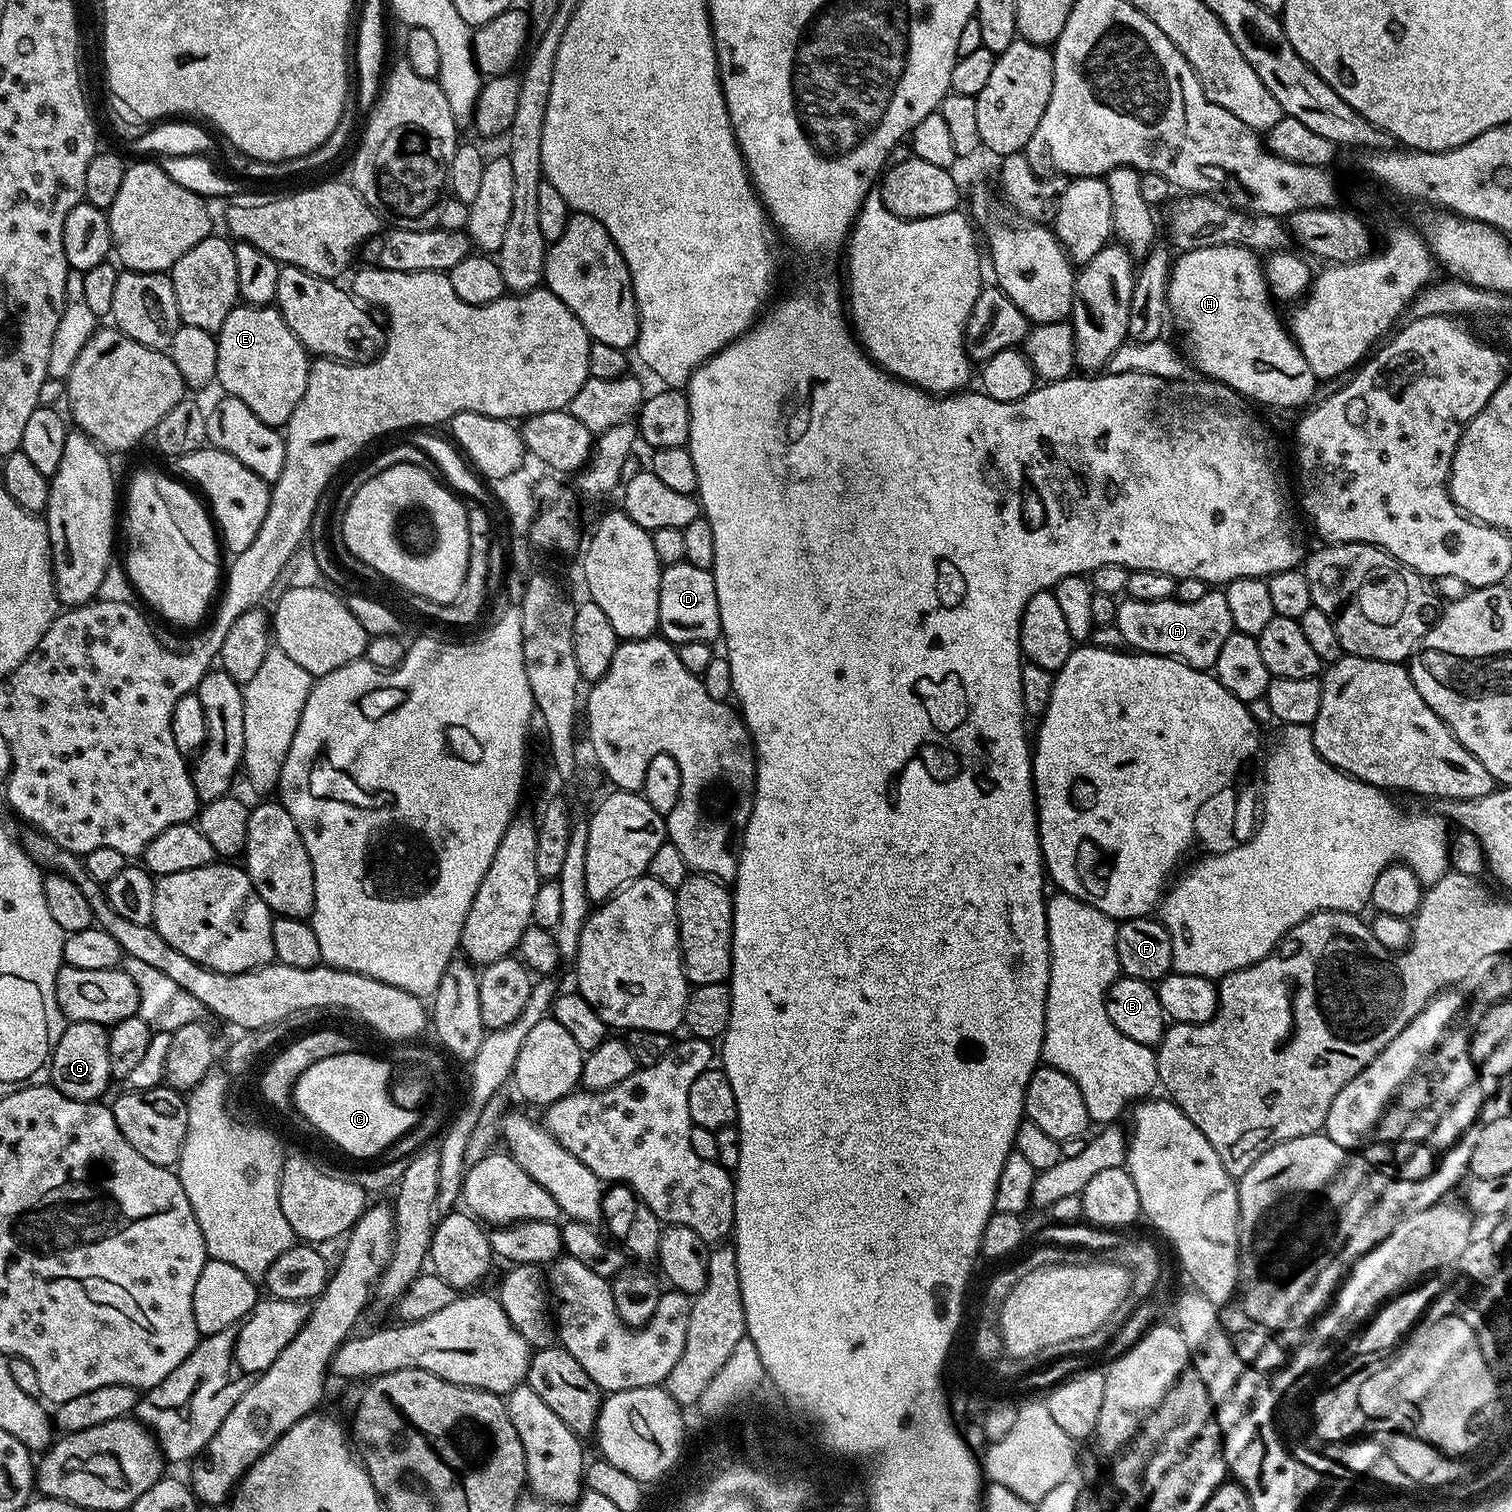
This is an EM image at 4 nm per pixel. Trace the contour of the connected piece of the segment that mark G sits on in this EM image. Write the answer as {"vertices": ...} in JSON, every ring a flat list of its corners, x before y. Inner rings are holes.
{"vertices":[[72,1022,65,1027,62,1038,54,1042,50,1083,64,1096,75,1100,99,1101,112,1080,108,1028,94,1022]]}

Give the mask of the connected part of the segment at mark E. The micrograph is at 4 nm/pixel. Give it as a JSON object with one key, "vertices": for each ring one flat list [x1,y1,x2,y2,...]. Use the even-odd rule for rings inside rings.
{"vertices":[[241,303,226,314,226,322,222,322,215,338,218,346,215,383,221,384,227,395,246,402,271,428,287,425,294,406,306,394,310,353,298,342,280,309]]}

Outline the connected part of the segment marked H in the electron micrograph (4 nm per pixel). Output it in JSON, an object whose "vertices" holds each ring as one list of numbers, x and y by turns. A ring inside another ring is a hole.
{"vertices":[[1240,244,1195,248,1189,252,1181,251,1179,255,1172,261,1172,273,1168,279,1168,310,1171,319,1176,319,1177,326,1184,331,1183,351,1191,367,1201,377,1234,389,1248,402,1257,400,1272,408,1307,405,1307,400,1316,392,1318,381,1302,350,1293,340,1291,331,1285,325,1284,328,1280,325,1272,309,1274,300,1268,290,1261,257]]}

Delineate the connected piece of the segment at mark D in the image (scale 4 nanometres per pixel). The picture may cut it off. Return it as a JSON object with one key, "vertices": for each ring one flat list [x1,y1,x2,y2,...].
{"vertices":[[687,562,669,564,661,571,658,586,658,632,674,645,686,642,712,644,721,639,720,607,714,578,707,568,690,566]]}

